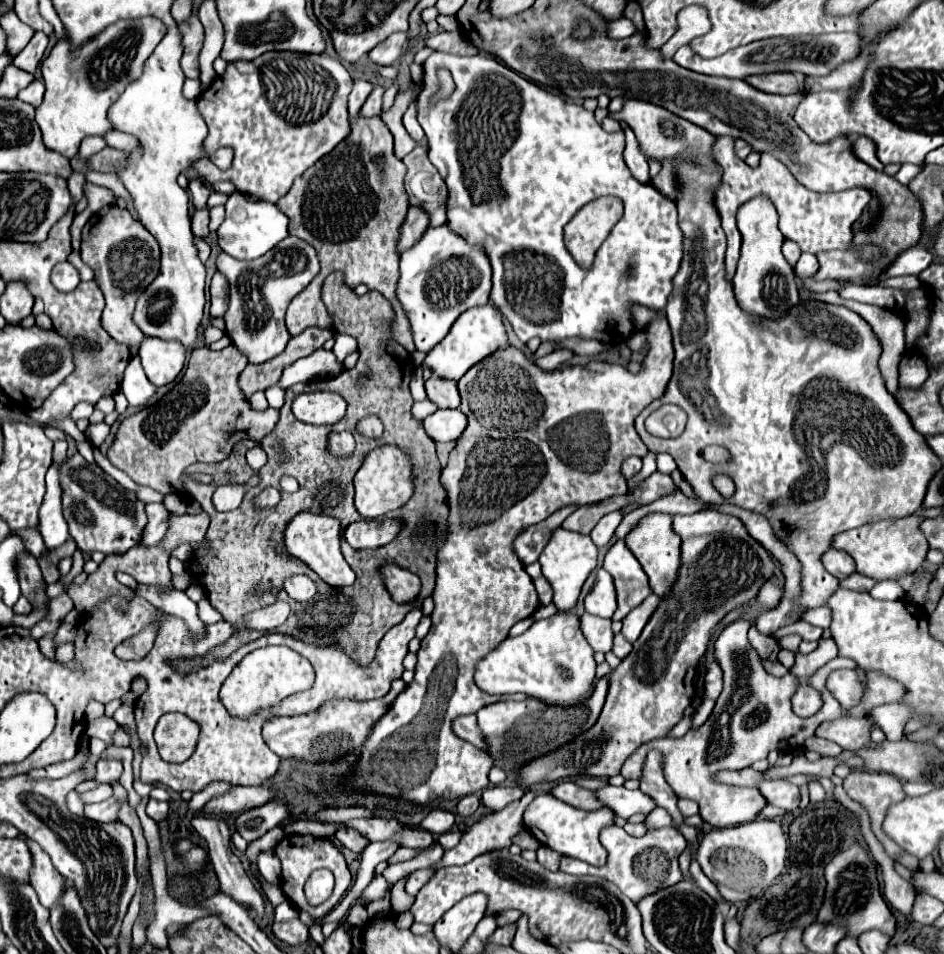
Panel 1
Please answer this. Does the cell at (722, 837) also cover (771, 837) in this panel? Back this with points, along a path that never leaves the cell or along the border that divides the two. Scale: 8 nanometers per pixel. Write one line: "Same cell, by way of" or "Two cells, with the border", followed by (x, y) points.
Same cell, by way of (760, 841)

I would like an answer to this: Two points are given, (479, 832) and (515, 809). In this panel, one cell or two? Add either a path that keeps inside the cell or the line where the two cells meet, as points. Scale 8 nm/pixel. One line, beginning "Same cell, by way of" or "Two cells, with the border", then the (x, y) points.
Same cell, by way of (497, 820)

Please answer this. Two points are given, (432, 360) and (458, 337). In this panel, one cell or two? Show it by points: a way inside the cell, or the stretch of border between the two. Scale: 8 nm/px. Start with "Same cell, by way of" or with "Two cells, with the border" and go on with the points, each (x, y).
Same cell, by way of (455, 355)

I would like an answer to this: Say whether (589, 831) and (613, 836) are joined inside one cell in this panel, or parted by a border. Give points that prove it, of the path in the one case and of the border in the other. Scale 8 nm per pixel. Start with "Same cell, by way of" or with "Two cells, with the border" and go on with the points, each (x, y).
Two cells, with the border (562, 856), (575, 858), (596, 867), (605, 866), (609, 853), (601, 844), (600, 833), (601, 830), (614, 825)

